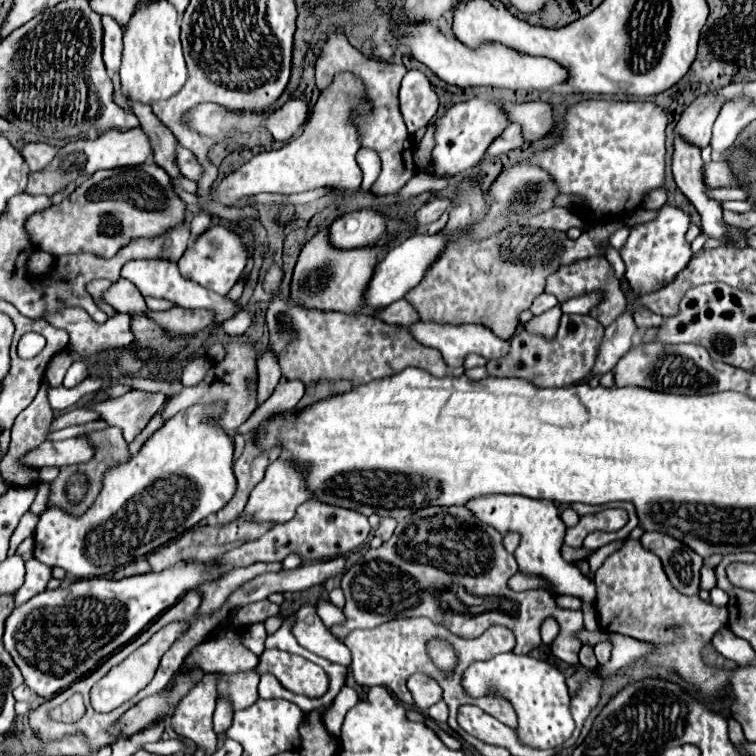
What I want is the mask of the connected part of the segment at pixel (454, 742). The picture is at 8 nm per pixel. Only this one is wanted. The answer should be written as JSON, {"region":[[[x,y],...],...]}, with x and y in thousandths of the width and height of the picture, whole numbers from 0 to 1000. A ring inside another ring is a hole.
{"region":[[[563,951],[563,959],[582,975],[582,980],[593,988],[593,991],[608,991],[608,980],[603,978],[603,975],[598,975],[598,972],[593,972],[593,970],[587,970],[571,951]]]}

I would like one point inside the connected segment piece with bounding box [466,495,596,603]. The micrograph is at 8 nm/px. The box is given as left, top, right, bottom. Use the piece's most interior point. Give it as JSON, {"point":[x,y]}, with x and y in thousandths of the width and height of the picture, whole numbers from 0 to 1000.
{"point":[716,701]}

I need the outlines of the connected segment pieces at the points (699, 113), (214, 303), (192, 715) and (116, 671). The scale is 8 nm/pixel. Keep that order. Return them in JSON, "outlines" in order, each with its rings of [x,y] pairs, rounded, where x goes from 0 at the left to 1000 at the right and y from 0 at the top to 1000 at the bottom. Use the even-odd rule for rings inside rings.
{"outlines":[[[[923,126],[921,134],[905,144],[902,157],[894,165],[894,179],[905,179],[905,184],[921,194],[934,194],[952,142],[952,136],[942,136],[942,131]]],[[[175,343],[161,353],[159,366],[177,374],[190,396],[209,393],[209,396],[220,396],[228,403],[241,406],[241,409],[278,409],[278,411],[283,411],[283,430],[291,430],[315,414],[315,406],[307,396],[302,396],[299,390],[288,390],[283,385],[275,385],[251,369],[243,369],[235,358],[235,351],[225,343]]],[[[270,893],[243,922],[228,946],[228,964],[272,991],[272,999],[280,999],[286,993],[286,970],[280,964],[280,943],[288,925],[286,893]]],[[[225,824],[220,827],[217,832],[212,832],[209,837],[205,837],[192,852],[183,856],[175,866],[169,866],[161,877],[151,880],[124,909],[122,909],[122,917],[119,917],[119,927],[122,927],[122,935],[132,943],[143,943],[153,935],[159,935],[161,930],[172,927],[183,914],[188,914],[204,896],[204,885],[212,874],[212,866],[217,866],[224,860],[225,853],[243,837],[246,832],[246,824]]]]}

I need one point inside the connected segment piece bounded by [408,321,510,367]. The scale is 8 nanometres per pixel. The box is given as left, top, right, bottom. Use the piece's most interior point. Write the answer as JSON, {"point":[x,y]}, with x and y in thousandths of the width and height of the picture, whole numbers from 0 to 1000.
{"point":[601,454]}

